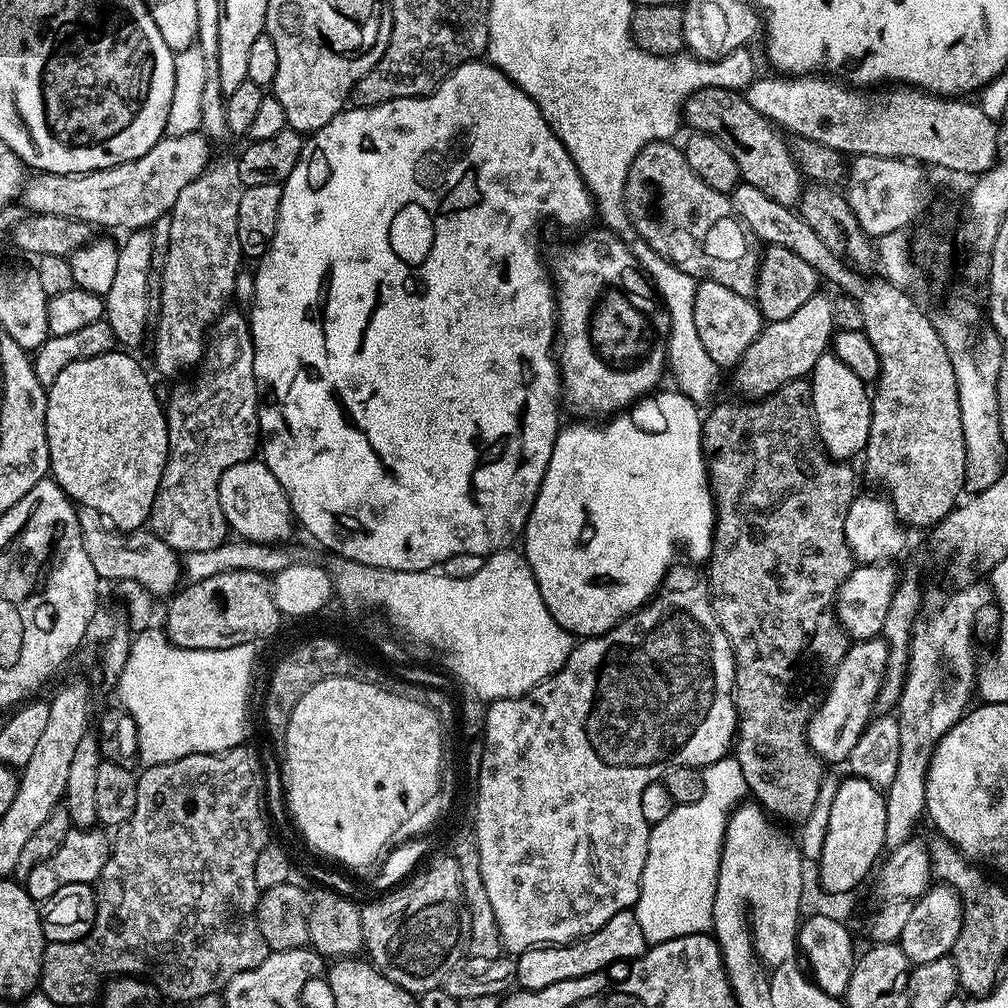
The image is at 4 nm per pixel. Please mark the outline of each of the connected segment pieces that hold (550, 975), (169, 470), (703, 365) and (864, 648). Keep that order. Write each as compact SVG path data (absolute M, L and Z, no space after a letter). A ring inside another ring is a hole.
M635 911L619 912L614 914L614 918L610 918L610 922L606 922L606 926L602 926L597 932L592 932L582 940L559 946L528 948L519 953L515 957L514 980L523 991L533 992L542 990L546 986L554 986L554 982L582 978L595 972L611 969L621 962L631 962L637 956L644 955L645 951L646 941L642 934L642 926L638 926Z
M225 310L219 316L219 319L210 329L210 339L206 344L206 355L203 357L202 363L199 365L200 373L196 376L192 388L180 388L173 394L169 400L166 400L166 419L168 422L168 464L164 468L164 477L160 483L160 495L156 501L154 509L154 531L158 539L165 540L167 544L176 549L177 553L185 554L192 551L214 550L223 542L227 541L230 536L230 529L226 518L222 514L222 506L218 496L218 482L222 478L222 474L226 474L226 470L230 470L230 466L234 466L243 460L253 459L255 450L258 448L260 435L260 413L258 411L258 385L256 375L254 374L254 346L252 345L252 330L250 320L243 311Z
M637 239L635 243L631 245L632 255L635 256L637 265L650 277L656 295L662 301L663 311L664 308L668 311L667 371L676 379L675 387L686 398L690 398L690 402L697 406L707 405L720 384L722 369L716 365L714 358L710 358L710 354L706 354L694 326L694 294L698 282L690 274L675 268L669 260L663 260L645 240Z
M877 638L855 641L842 658L834 678L828 683L828 691L824 693L819 708L808 720L808 744L829 765L843 765L850 750L858 746L858 738L862 738L872 723L887 661L887 640Z

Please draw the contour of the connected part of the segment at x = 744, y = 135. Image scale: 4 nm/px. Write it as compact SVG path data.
M703 88L684 103L682 120L687 127L689 124L692 132L710 134L725 144L730 154L734 154L734 162L738 162L743 183L758 186L766 198L774 198L774 202L787 208L799 205L802 177L792 157L789 141L782 135L781 129L758 114L758 110L754 110L754 106L750 106L750 102L739 91Z

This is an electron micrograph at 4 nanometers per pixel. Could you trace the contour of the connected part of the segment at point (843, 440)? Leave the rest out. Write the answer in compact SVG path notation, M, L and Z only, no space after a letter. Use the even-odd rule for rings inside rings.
M829 350L822 354L822 358L818 358L818 362L814 362L810 373L810 383L812 386L812 415L816 417L816 433L820 436L820 442L824 446L825 452L832 457L833 460L851 461L851 456L859 457L863 453L864 448L868 444L870 438L870 418L872 417L872 398L865 381L858 378L858 374L854 374L854 370L850 370L850 366L846 366L846 362L842 362L835 352Z

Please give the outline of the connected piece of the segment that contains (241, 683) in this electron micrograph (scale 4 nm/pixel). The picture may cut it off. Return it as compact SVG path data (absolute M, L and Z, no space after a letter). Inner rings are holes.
M244 644L238 646L230 646L229 649L190 649L170 650L172 652L139 652L133 650L128 653L128 661L122 670L119 680L115 681L114 688L120 695L118 700L119 707L130 714L130 718L134 718L134 726L138 730L138 760L141 765L149 764L165 764L166 762L174 762L178 758L186 758L190 754L206 754L225 752L231 748L239 748L245 743L244 740L244 719L248 716L248 691L252 688L252 663L256 660L257 645Z

